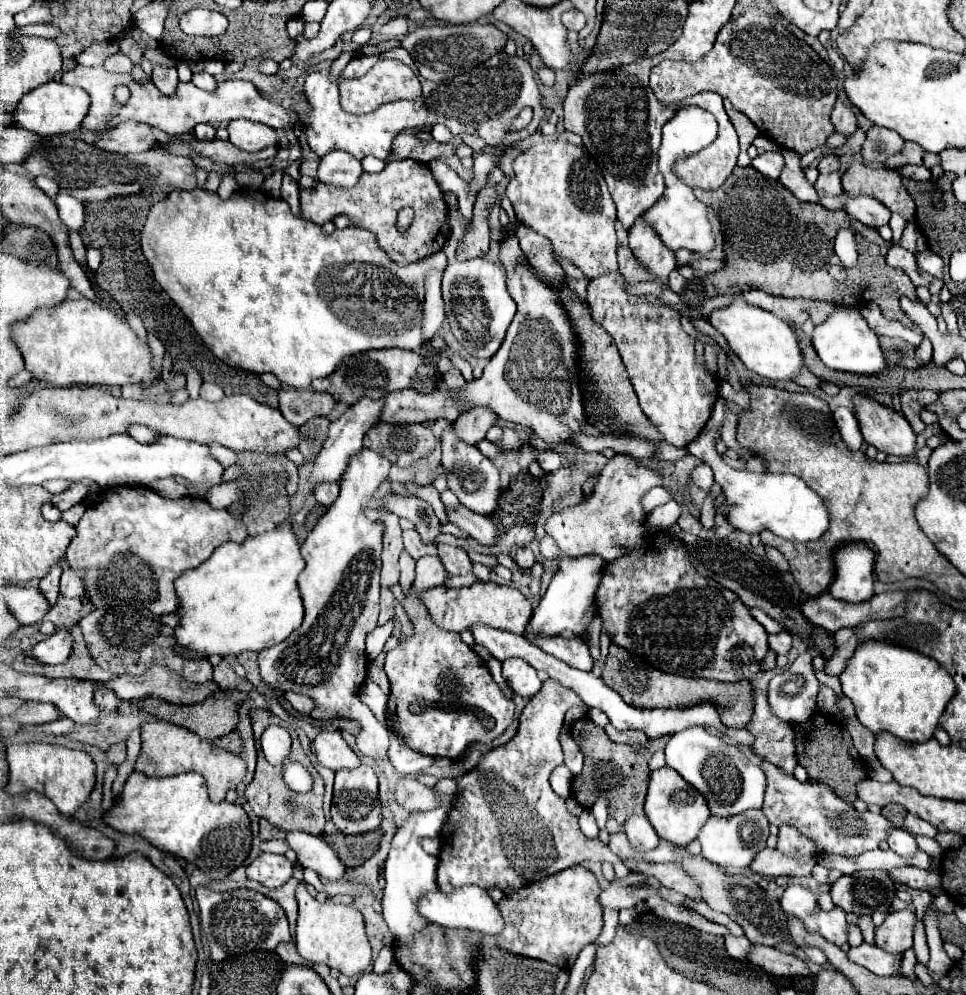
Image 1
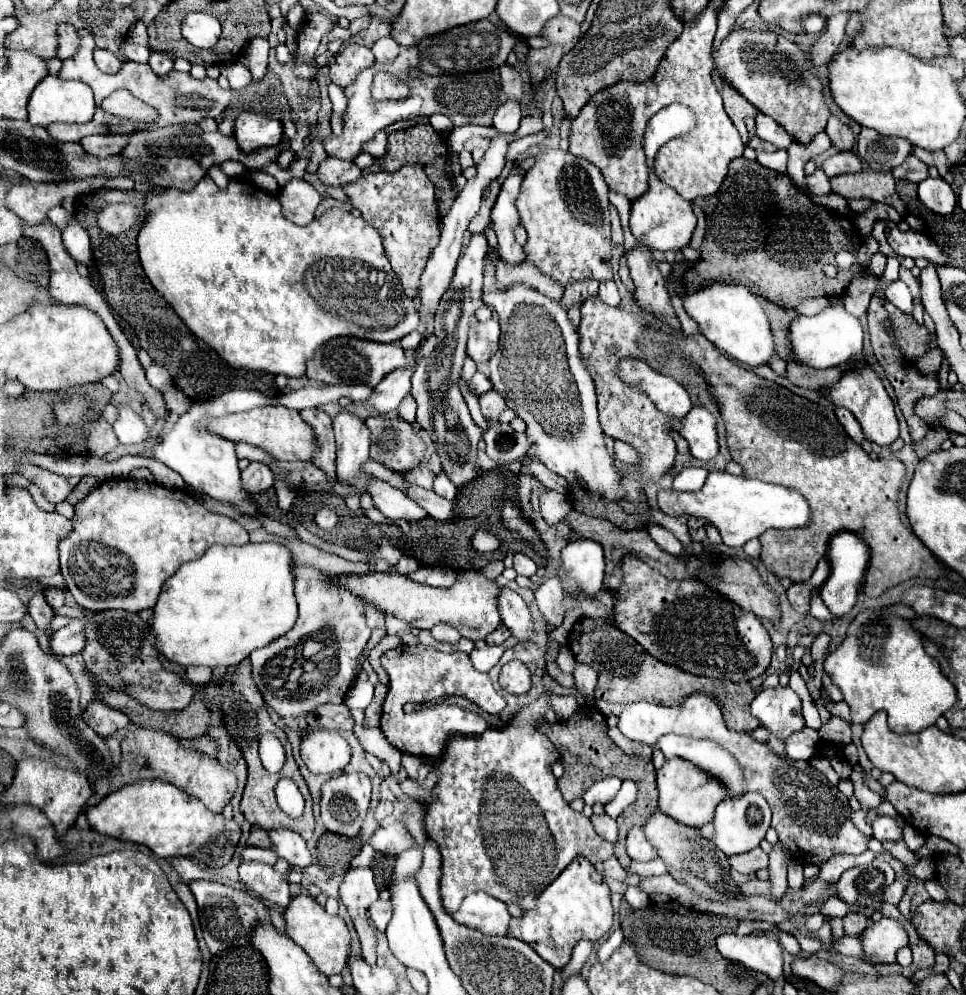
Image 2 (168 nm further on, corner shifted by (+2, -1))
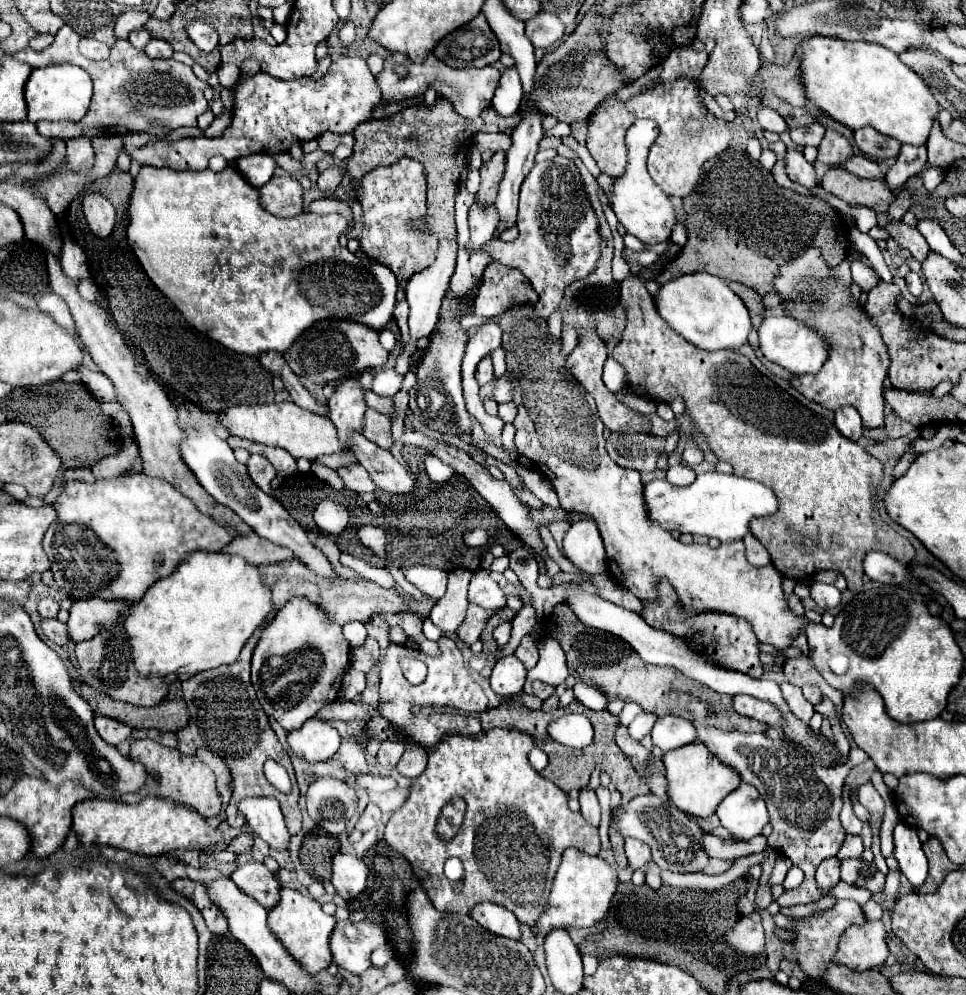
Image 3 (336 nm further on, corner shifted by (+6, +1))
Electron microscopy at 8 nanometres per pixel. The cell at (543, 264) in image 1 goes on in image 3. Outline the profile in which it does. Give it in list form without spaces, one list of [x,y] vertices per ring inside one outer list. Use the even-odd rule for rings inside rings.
[[[492,262],[484,270],[482,286],[478,288],[472,308],[476,316],[492,318],[502,314],[514,304],[536,304],[536,302],[538,294],[536,290],[532,290],[532,284],[522,272]]]

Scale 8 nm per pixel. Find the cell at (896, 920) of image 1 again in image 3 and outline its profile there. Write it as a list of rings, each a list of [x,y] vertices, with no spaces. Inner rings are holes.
[[[882,920],[866,922],[864,926],[850,926],[840,938],[840,950],[836,952],[836,964],[850,966],[856,972],[882,966],[888,958],[886,946],[888,932]]]

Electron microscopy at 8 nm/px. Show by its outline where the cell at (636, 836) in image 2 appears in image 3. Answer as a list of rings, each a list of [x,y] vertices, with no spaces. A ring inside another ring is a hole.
[[[626,838],[624,850],[626,850],[626,856],[628,856],[630,868],[634,868],[634,870],[640,868],[642,864],[650,862],[650,848],[636,838]]]

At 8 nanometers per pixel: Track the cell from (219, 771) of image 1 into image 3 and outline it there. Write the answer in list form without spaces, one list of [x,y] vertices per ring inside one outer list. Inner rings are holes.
[[[132,740],[130,744],[130,758],[134,762],[140,762],[146,766],[146,782],[138,792],[114,796],[122,802],[140,802],[140,798],[156,794],[164,798],[172,798],[180,804],[196,808],[204,818],[216,818],[222,810],[222,798],[216,790],[216,778],[214,772],[196,756],[186,756],[176,748],[160,746],[154,740]]]

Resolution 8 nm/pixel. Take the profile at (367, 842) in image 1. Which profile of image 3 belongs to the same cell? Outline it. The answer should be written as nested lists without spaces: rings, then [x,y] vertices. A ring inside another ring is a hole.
[[[314,828],[302,844],[300,860],[304,870],[316,880],[330,880],[332,874],[332,854],[338,852],[338,840],[332,838],[324,828]]]

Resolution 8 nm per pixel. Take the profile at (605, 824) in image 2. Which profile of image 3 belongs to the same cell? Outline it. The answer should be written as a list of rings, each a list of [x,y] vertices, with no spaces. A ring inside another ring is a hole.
[[[588,788],[580,790],[580,814],[590,826],[594,826],[594,828],[600,826],[602,810],[600,810],[600,804],[598,804],[594,790],[588,790]]]

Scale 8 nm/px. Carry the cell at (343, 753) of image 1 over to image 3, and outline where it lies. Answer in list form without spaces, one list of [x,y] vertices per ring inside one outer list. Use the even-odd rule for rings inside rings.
[[[310,718],[300,730],[288,734],[288,744],[298,758],[316,764],[330,760],[338,752],[340,736],[330,722]]]

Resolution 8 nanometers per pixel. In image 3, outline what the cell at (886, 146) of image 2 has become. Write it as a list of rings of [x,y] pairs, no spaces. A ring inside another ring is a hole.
[[[860,128],[854,132],[854,140],[856,146],[860,148],[860,152],[872,160],[888,160],[888,158],[896,158],[900,152],[900,142],[896,138],[884,136],[874,128]]]

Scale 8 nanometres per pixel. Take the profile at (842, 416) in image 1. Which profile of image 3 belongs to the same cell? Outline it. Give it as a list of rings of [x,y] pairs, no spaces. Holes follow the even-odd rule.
[[[842,406],[842,408],[838,408],[834,412],[834,424],[850,440],[858,440],[862,436],[860,414],[854,408],[850,408],[850,406]]]

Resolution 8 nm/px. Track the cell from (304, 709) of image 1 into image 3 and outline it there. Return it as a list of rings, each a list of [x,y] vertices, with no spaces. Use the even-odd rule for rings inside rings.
[[[336,700],[328,706],[324,706],[322,710],[318,710],[316,718],[322,718],[322,720],[342,720],[342,722],[350,722],[350,720],[356,720],[356,718],[364,718],[366,716],[366,710],[354,702],[344,702],[344,700]]]

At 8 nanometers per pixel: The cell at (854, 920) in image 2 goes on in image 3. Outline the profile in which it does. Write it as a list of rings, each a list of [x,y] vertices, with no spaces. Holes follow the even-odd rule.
[[[838,900],[836,906],[832,910],[826,910],[826,912],[816,912],[808,918],[802,918],[796,926],[794,926],[794,932],[796,932],[796,960],[800,964],[800,968],[810,976],[810,978],[821,979],[822,974],[826,971],[826,964],[834,958],[834,955],[838,949],[840,936],[844,931],[852,924],[864,924],[866,918],[864,918],[864,912],[862,908],[852,902],[852,900]]]

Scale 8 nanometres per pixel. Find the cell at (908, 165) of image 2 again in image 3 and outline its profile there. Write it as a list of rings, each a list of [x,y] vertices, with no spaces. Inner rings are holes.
[[[904,144],[896,158],[896,164],[886,172],[886,184],[890,188],[904,186],[906,180],[910,176],[920,174],[924,170],[924,166],[926,166],[926,146]]]

